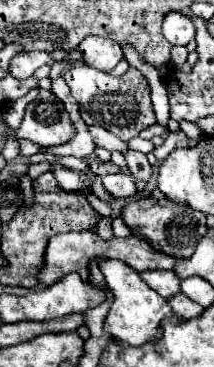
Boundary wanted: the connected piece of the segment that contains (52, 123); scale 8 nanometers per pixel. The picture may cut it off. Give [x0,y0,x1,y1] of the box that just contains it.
[16,89,76,147]

